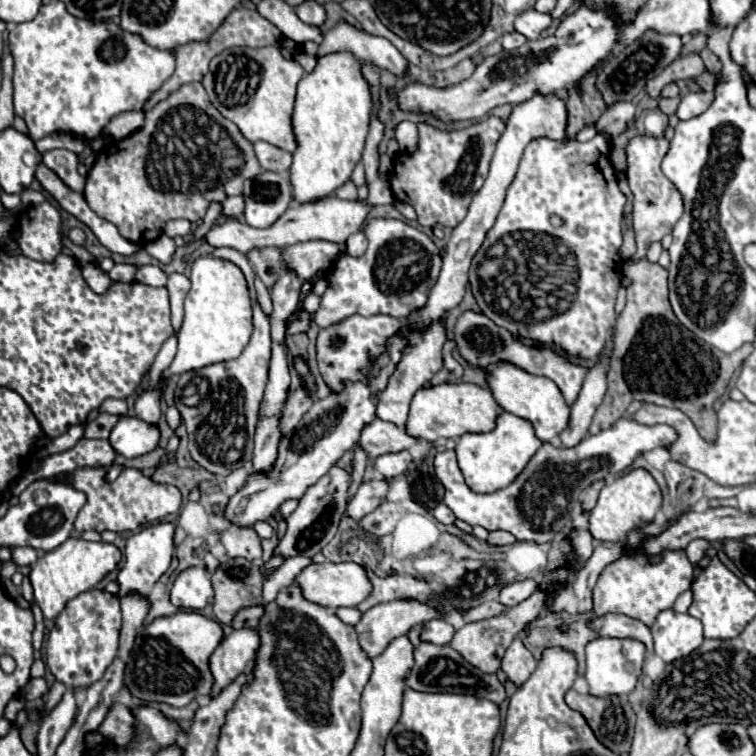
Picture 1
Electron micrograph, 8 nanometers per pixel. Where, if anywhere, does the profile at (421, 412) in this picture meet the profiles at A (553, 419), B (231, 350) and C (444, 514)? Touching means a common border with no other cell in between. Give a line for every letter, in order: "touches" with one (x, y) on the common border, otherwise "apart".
A: touches (495, 398)
B: apart
C: apart

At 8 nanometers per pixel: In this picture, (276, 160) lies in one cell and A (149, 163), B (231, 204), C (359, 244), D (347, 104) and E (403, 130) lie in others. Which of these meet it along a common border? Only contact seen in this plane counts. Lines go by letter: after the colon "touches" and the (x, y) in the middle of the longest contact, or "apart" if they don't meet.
A: touches (256, 157)
B: apart
C: apart
D: touches (290, 165)
E: apart

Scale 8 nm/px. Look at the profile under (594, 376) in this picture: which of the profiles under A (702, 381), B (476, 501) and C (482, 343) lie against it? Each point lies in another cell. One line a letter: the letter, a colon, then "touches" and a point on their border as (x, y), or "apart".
A: touches (603, 396)
B: touches (573, 446)
C: touches (581, 388)

